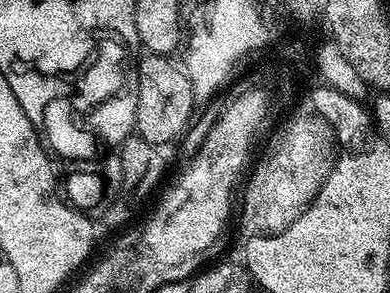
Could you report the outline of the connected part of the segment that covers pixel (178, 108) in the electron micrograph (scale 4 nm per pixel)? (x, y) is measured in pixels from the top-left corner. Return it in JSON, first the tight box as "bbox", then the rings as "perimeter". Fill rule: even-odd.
{"bbox":[136,54,195,146],"perimeter":[[[144,54],[137,63],[137,113],[136,134],[143,136],[157,146],[179,136],[186,127],[195,104],[193,102],[193,86],[184,70],[175,67],[170,58],[162,55]]]}

